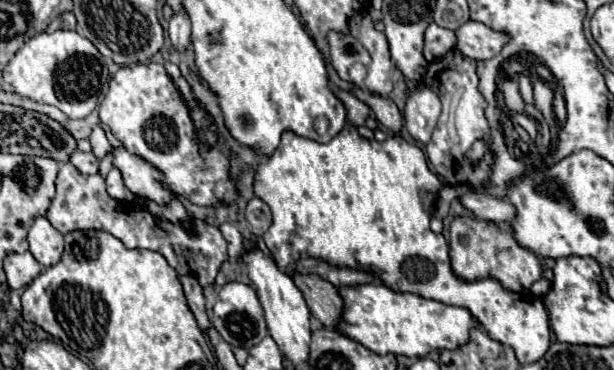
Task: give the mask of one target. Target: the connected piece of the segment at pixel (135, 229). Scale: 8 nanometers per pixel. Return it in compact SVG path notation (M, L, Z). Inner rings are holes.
M71 163L61 165L55 185L57 185L57 193L49 205L47 219L63 235L71 233L75 229L107 231L107 233L115 235L117 239L121 239L127 249L141 247L141 249L151 249L151 251L161 253L179 275L189 273L203 287L215 283L215 275L217 275L219 267L227 261L227 241L221 235L221 231L213 225L207 225L203 221L195 219L193 229L185 231L179 225L171 225L165 219L153 217L149 211L133 209L127 203L111 199L105 191L105 181L99 175L83 175Z

